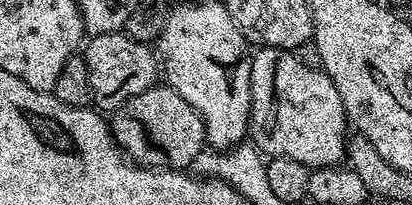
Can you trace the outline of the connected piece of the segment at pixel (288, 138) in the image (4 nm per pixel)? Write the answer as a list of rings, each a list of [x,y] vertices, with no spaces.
[[[265,47],[257,51],[258,54],[250,57],[249,140],[263,154],[296,159],[296,163],[304,163],[309,170],[338,165],[347,156],[348,118],[340,91],[336,91],[336,83],[332,83],[330,76],[323,73],[321,68],[313,69],[300,63],[294,51]]]

